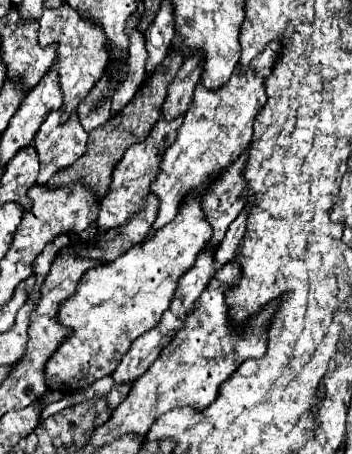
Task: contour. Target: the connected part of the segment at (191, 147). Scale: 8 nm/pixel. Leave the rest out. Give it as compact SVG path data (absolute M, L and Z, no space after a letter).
M270 41L266 49L248 65L244 73L236 71L220 89L206 89L204 85L196 85L194 99L186 111L184 123L178 129L176 141L166 149L162 159L162 169L150 187L154 195L160 199L158 219L154 221L150 233L170 223L180 207L180 201L190 191L200 191L206 187L206 179L218 177L226 171L226 165L242 153L252 141L252 125L258 111L266 103L266 87L264 81L274 69L274 61L282 51L280 41Z

